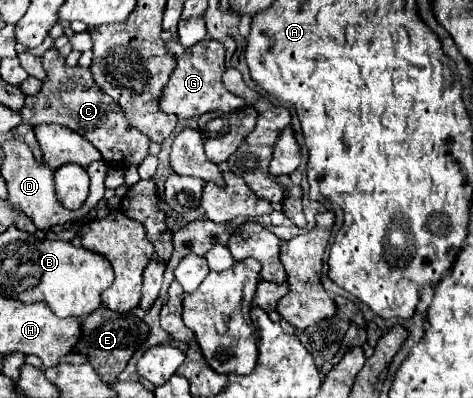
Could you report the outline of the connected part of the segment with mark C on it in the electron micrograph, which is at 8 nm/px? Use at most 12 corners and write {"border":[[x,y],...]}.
{"border":[[53,48],[23,124],[63,124],[109,166],[141,164],[149,138]]}

